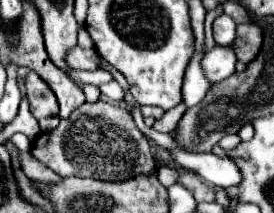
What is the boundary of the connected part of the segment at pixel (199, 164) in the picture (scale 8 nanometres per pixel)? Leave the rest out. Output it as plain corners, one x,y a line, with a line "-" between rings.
98,55
98,69
108,71
108,73
111,73
115,77
125,92
125,102
133,106
132,116
134,117
134,121
138,129
140,129
144,135
151,138
159,146
168,149
168,151
172,153
172,157
174,157
174,161
176,161
178,165
182,165
182,167
186,167
186,169
192,169
194,173
198,173
202,179
210,181
210,183
212,183
212,185
216,185
216,187
232,187
232,185
240,185
242,175
240,175
238,165
236,165
232,159
228,159
228,157
220,157
220,155
216,155
216,153
212,153
212,151
208,151
208,153
189,153
188,151
185,151
179,147
169,134
157,132
153,129
153,127
146,126
142,117
143,115
140,111
140,104
136,102
132,95
130,95
130,92
128,91
128,82
126,81
125,77
119,71
117,71
117,69
114,69
112,65
108,65
108,61
104,61
100,55

